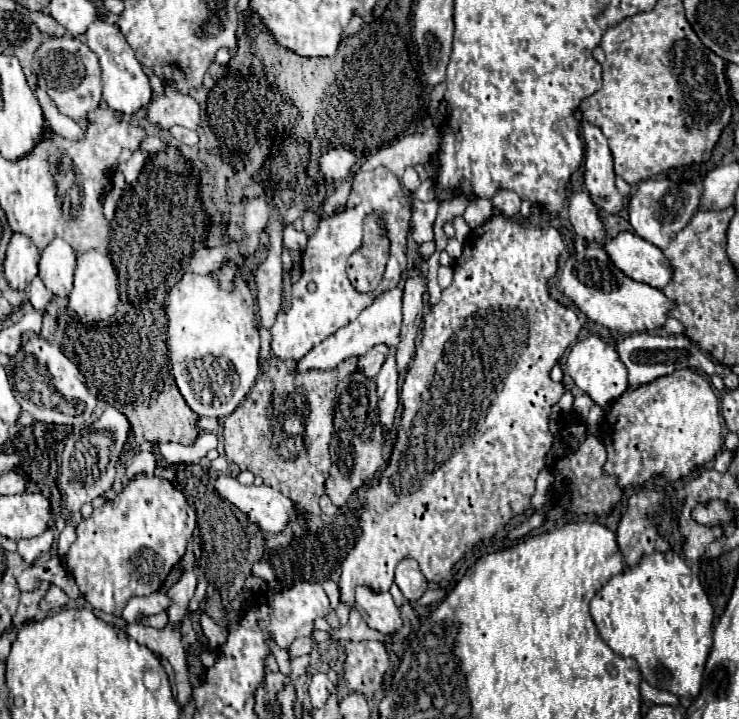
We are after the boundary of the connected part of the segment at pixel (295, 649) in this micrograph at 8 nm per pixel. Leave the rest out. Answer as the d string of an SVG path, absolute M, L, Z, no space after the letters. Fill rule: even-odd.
M300 638L300 640L294 640L290 644L288 654L290 654L290 658L298 658L298 656L306 656L310 650L312 650L312 640L310 638Z

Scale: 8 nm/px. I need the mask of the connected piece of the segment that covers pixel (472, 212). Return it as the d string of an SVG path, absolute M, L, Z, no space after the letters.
M472 198L470 206L464 212L464 220L468 222L468 226L476 228L492 216L492 210L494 210L494 206L492 206L490 198Z

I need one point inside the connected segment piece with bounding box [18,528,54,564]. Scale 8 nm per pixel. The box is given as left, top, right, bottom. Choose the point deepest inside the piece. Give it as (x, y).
(33, 548)

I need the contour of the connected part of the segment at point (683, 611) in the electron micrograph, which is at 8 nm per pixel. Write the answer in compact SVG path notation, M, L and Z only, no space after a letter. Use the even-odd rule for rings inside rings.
M656 552L640 560L636 568L612 576L592 598L590 614L602 640L620 658L634 658L650 686L686 698L700 694L704 664L712 648L714 610L698 576L678 554Z

